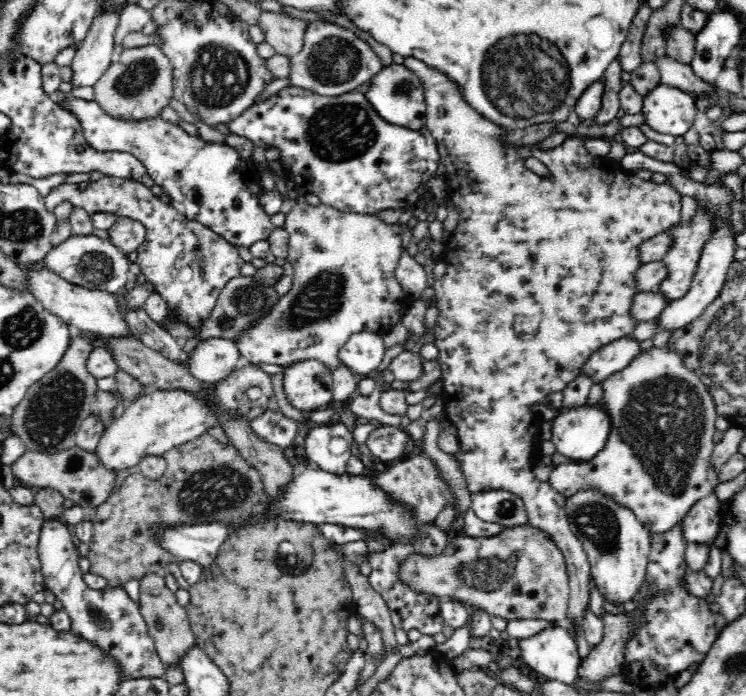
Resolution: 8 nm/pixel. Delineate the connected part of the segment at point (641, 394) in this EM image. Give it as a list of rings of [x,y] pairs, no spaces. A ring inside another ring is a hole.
[[[652,348],[636,356],[624,370],[620,370],[620,372],[616,372],[616,374],[613,374],[608,380],[604,380],[604,382],[600,384],[600,387],[596,389],[596,394],[598,394],[599,398],[602,400],[602,405],[606,407],[606,412],[610,413],[612,423],[610,437],[608,438],[606,447],[592,460],[585,462],[570,460],[568,464],[554,467],[552,472],[550,472],[547,481],[548,485],[565,498],[568,498],[571,494],[577,493],[578,490],[595,488],[595,490],[600,490],[602,493],[610,495],[611,498],[614,498],[617,502],[623,504],[623,506],[628,506],[640,522],[642,522],[642,525],[650,531],[650,534],[664,533],[672,529],[674,525],[677,525],[683,520],[689,512],[689,509],[692,508],[696,502],[701,501],[702,498],[706,498],[705,496],[710,494],[710,492],[714,493],[716,486],[720,484],[720,481],[718,481],[718,473],[710,469],[710,456],[712,456],[712,450],[714,450],[714,446],[716,446],[716,444],[712,442],[712,435],[715,432],[714,419],[718,414],[715,410],[713,398],[710,396],[708,386],[703,384],[696,374],[690,372],[685,367],[685,363],[682,362],[679,354],[674,354],[667,350],[667,348]]]

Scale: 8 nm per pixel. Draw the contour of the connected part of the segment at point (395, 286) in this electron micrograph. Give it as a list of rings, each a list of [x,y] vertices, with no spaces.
[[[298,200],[285,214],[283,227],[289,234],[287,260],[293,265],[291,289],[278,297],[271,307],[249,322],[232,339],[243,362],[292,366],[296,362],[321,362],[330,372],[338,368],[338,349],[353,335],[366,331],[383,334],[382,330],[400,324],[410,297],[400,281],[393,277],[404,248],[402,232],[405,226],[389,224],[378,214],[360,214],[338,210],[320,203],[315,206]]]

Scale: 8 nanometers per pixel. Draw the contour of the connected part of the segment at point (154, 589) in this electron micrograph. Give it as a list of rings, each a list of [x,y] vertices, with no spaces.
[[[144,574],[140,579],[140,593],[137,605],[140,614],[147,624],[147,631],[153,640],[155,649],[161,661],[177,667],[179,658],[192,645],[194,645],[194,633],[185,611],[185,607],[178,603],[176,596],[165,582],[165,578],[158,574]]]

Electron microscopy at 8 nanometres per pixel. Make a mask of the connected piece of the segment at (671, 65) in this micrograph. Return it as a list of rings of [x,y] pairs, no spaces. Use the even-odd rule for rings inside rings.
[[[666,54],[651,61],[656,64],[656,69],[661,75],[660,85],[673,86],[688,94],[698,94],[698,92],[704,94],[716,90],[716,85],[706,84],[700,80],[689,64],[682,64]]]

